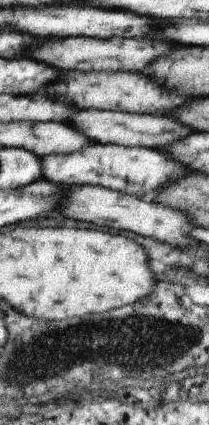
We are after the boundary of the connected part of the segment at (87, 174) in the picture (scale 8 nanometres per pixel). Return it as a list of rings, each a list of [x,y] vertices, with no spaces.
[[[90,143],[86,148],[82,147],[76,152],[70,154],[51,154],[40,158],[44,158],[42,162],[43,178],[50,182],[55,182],[57,185],[74,186],[74,185],[100,185],[104,188],[109,188],[113,191],[123,192],[127,195],[134,195],[136,197],[151,200],[156,191],[163,190],[166,183],[171,183],[192,171],[186,169],[180,163],[173,161],[170,157],[165,157],[160,154],[160,151],[152,147],[125,147],[115,144],[100,144]]]

